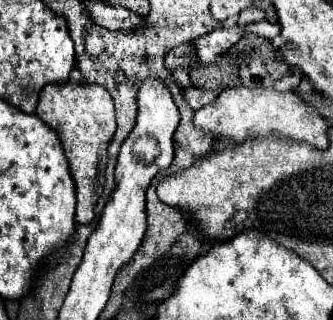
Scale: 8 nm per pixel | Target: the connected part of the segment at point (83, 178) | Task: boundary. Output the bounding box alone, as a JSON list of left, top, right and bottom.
[35,83,115,225]

